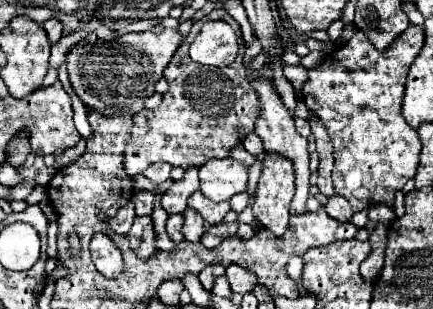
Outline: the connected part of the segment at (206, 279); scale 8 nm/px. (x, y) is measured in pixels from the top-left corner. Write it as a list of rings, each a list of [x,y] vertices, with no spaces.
[[[212,263],[212,265],[206,265],[206,267],[200,271],[198,279],[200,279],[200,283],[204,285],[204,289],[206,289],[206,291],[210,291],[210,289],[212,289],[214,279],[216,279],[218,275],[222,275],[224,271],[226,271],[226,267],[224,267],[222,263]]]

